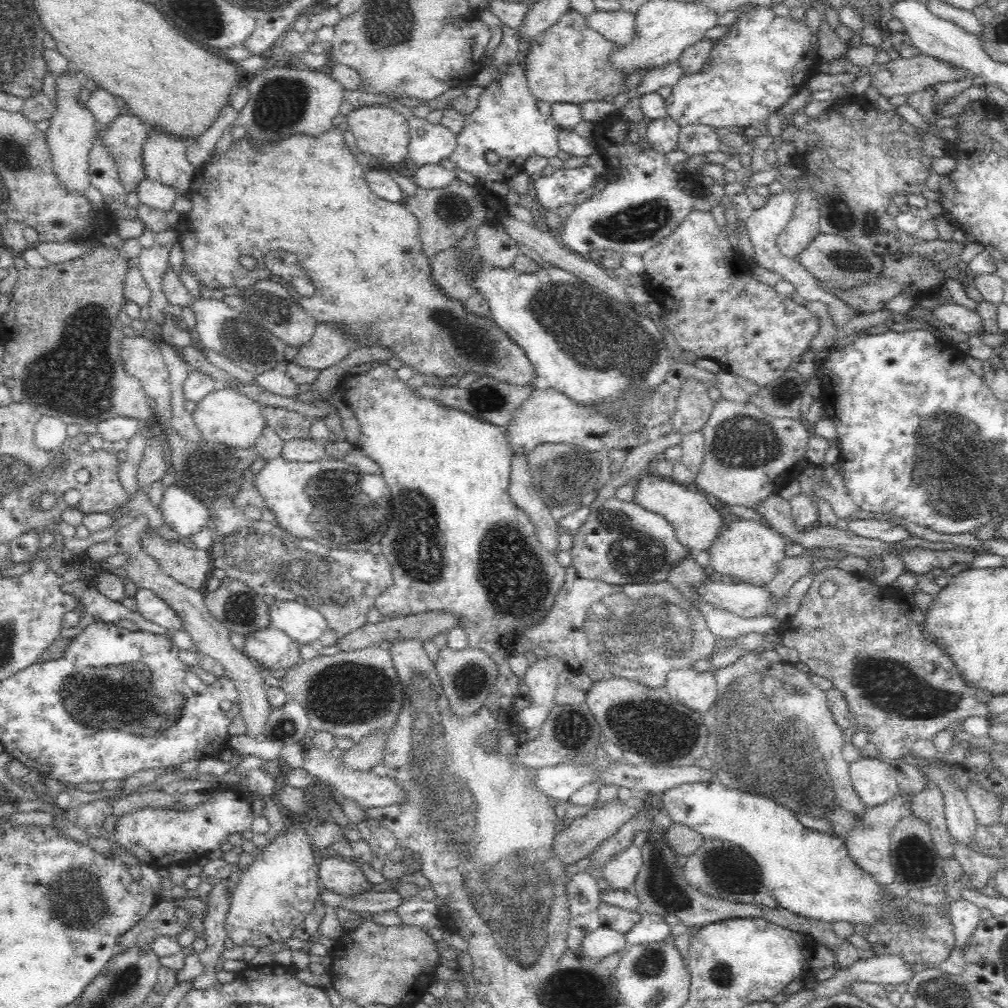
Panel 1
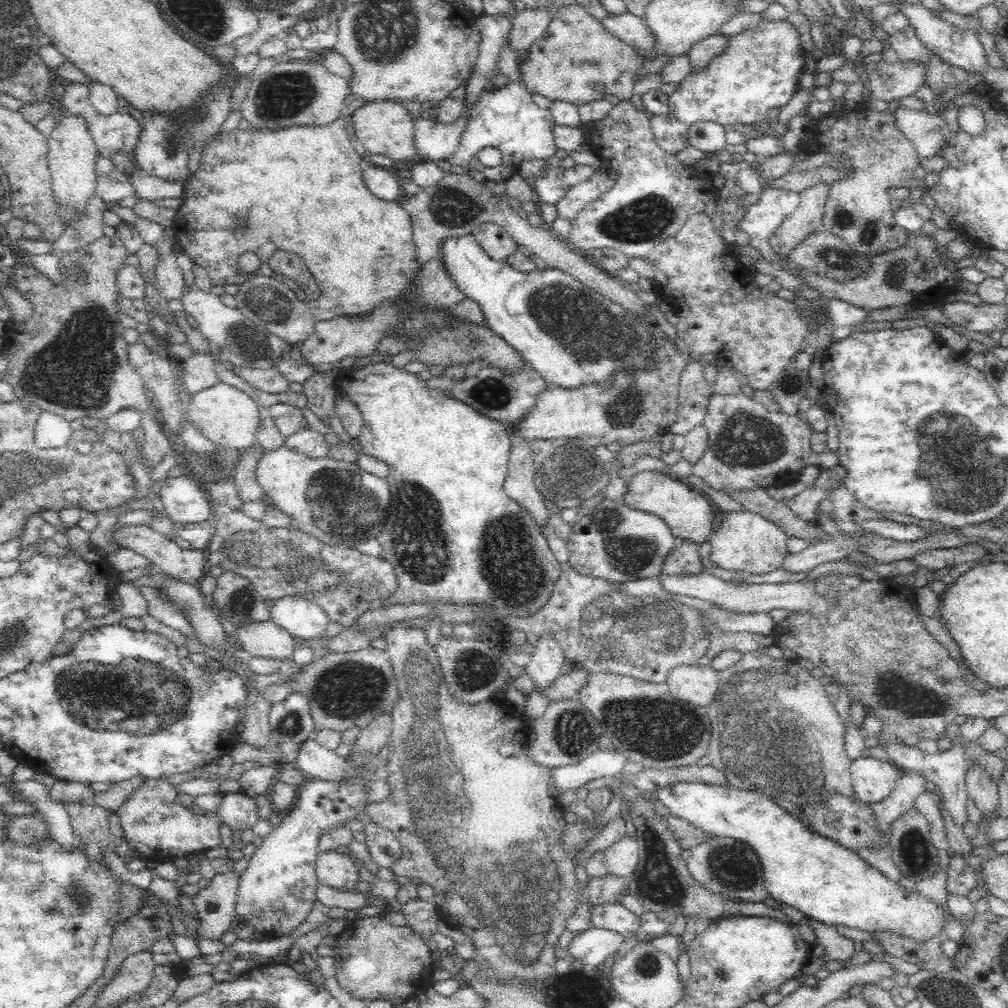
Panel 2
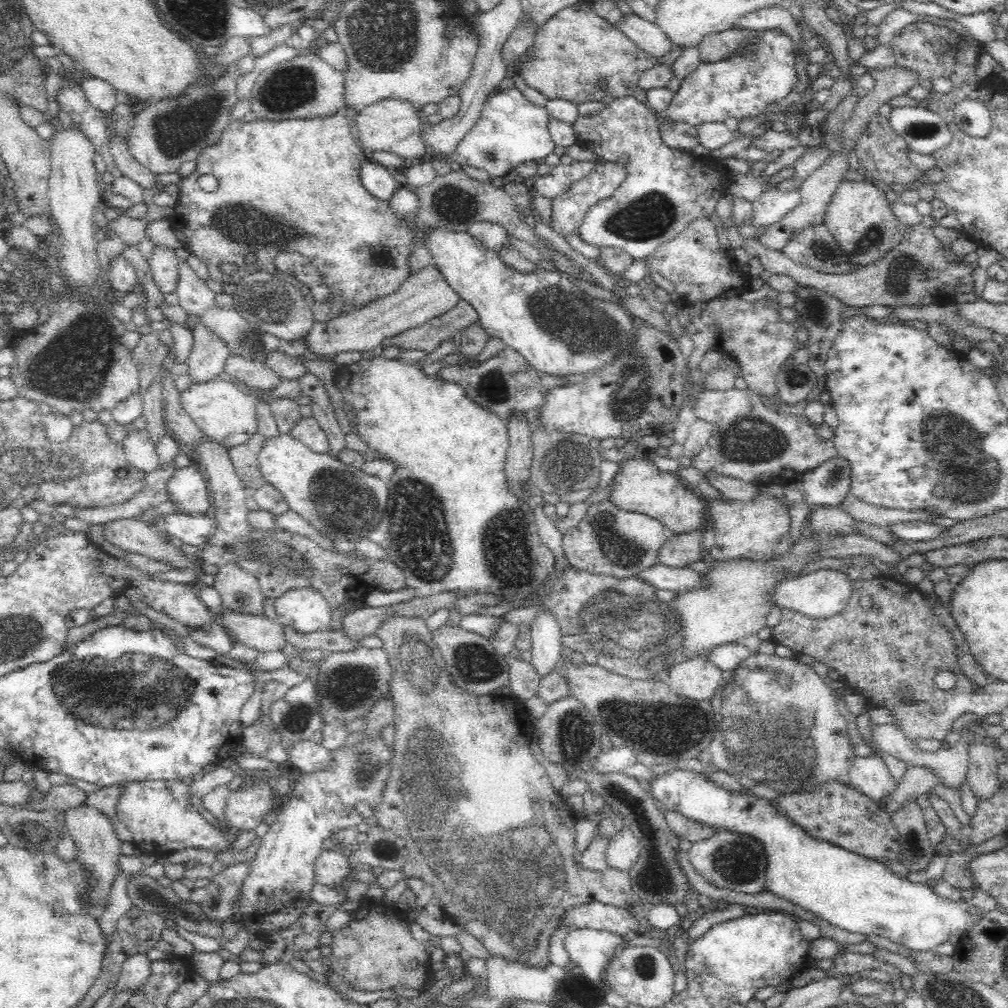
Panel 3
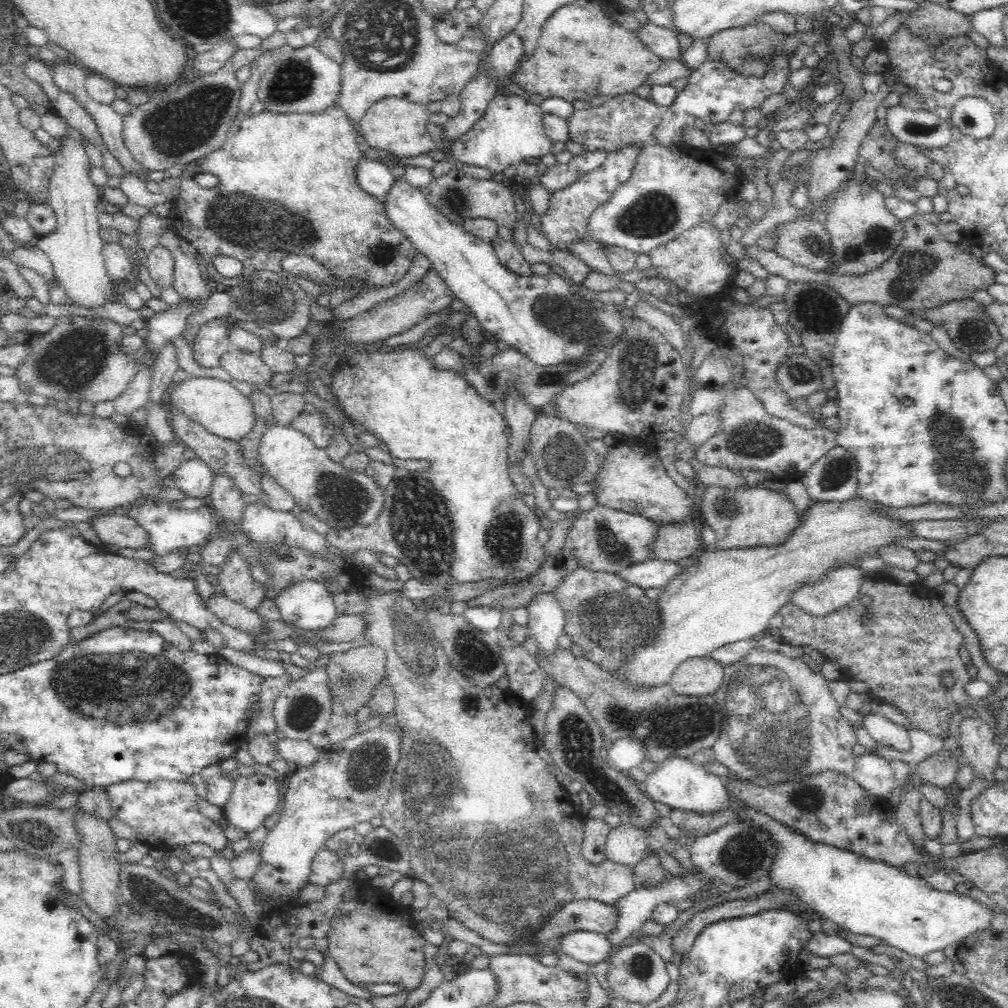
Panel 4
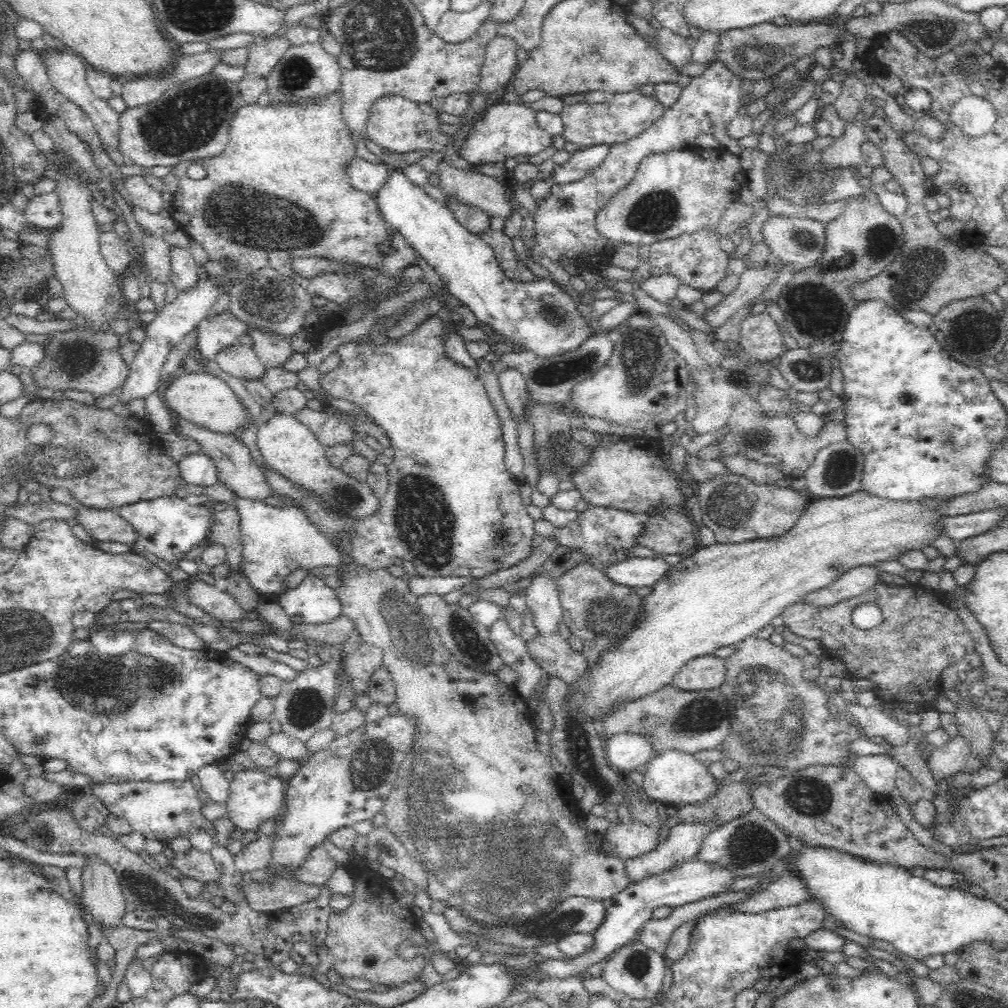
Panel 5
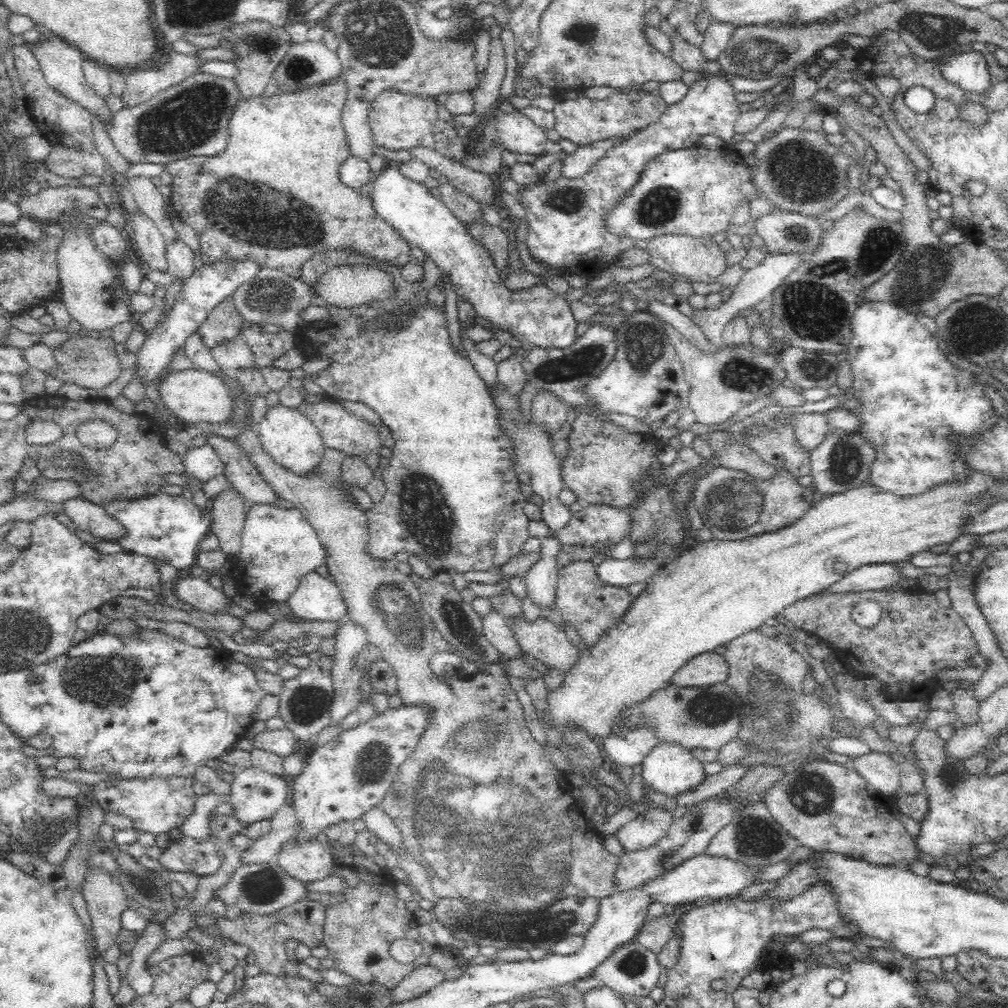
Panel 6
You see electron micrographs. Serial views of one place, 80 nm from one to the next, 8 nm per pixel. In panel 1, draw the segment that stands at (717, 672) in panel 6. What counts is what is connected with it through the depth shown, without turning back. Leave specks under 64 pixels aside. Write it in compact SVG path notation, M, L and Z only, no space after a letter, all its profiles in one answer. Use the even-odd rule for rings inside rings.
M693 668L673 669L664 685L672 698L699 714L705 714L714 704L719 690L713 670L698 672Z

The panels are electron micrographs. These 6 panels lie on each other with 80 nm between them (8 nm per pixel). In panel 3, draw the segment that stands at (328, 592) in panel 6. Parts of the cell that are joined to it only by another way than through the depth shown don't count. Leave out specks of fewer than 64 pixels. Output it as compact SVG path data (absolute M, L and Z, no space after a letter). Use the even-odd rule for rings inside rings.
M303 587L286 591L274 600L276 620L293 626L299 632L314 632L329 628L331 608L321 592Z

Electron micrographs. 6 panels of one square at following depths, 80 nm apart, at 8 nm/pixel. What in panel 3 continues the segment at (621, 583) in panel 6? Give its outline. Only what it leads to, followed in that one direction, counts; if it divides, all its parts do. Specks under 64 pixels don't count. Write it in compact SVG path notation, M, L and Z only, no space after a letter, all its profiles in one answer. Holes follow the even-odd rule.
M658 563L654 567L644 568L638 572L638 579L660 590L684 592L700 584L700 573L687 567L670 567Z

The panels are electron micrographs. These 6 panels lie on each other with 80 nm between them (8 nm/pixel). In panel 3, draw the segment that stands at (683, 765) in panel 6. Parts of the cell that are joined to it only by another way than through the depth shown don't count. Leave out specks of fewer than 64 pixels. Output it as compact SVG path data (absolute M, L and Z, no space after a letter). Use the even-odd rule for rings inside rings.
M684 769L669 771L664 776L650 778L645 788L656 801L664 803L667 810L694 819L701 827L708 825L716 831L740 833L761 843L767 859L765 890L788 899L807 911L814 912L816 916L848 932L883 936L896 944L902 944L911 952L927 951L933 950L939 944L948 943L952 935L963 934L981 917L982 911L971 902L968 903L963 898L960 902L943 898L928 884L910 881L904 876L896 876L882 860L869 859L826 840L809 836L801 826L787 820L787 817L779 813L779 810L771 806L766 799L763 800L752 794L749 796L749 794L727 792L703 773Z

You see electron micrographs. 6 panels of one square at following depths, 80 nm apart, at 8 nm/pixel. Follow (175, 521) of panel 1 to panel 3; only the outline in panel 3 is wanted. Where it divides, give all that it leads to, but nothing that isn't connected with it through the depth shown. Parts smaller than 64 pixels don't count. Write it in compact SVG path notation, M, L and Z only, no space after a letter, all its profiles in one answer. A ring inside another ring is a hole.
M196 460L176 469L168 479L167 492L170 500L179 504L178 510L192 516L202 515L212 509L206 474Z

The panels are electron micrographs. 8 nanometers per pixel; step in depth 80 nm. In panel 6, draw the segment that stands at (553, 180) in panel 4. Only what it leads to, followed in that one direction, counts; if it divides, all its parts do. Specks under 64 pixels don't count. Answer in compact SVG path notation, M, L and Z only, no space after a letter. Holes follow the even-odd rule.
M604 138L579 146L575 152L564 158L561 175L567 176L567 178L578 178L578 176L586 174L602 156L623 140L624 138Z

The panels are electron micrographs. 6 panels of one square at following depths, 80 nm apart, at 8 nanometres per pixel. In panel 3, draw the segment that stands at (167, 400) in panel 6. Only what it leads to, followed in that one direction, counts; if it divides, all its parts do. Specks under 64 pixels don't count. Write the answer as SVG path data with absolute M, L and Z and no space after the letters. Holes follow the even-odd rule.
M212 378L208 382L192 382L180 391L183 409L198 429L225 448L244 444L257 430L256 395L251 394L235 382Z

